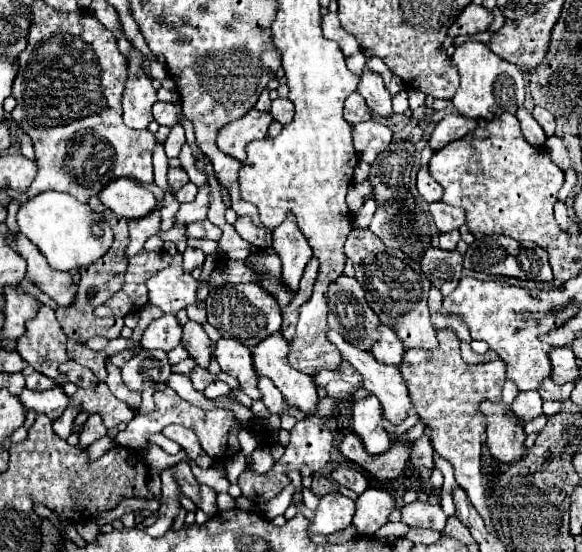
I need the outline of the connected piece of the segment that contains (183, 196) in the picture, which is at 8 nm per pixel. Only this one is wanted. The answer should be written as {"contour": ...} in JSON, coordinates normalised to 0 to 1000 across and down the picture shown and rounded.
{"contour":[[[320,332],[320,335],[302,350],[302,361],[306,361],[309,368],[323,368],[323,364],[330,364],[330,361],[337,357],[337,346],[340,346],[340,339],[337,339],[333,332]]]}

